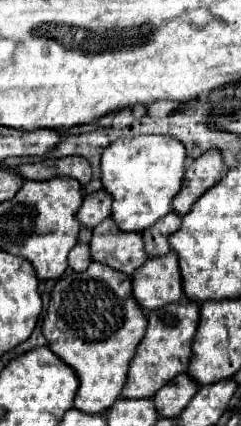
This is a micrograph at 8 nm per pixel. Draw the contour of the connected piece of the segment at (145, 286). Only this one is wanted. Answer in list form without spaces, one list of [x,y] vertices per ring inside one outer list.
[[[175,251],[149,259],[131,277],[133,297],[145,311],[185,299],[183,279],[179,277],[179,257],[175,257]]]

